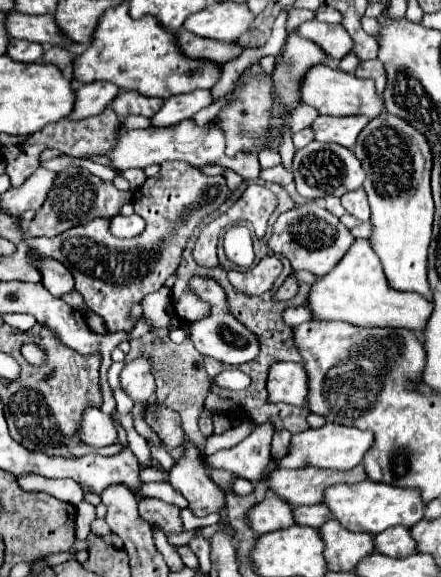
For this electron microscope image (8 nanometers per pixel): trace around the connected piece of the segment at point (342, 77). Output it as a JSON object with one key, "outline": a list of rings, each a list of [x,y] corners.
{"outline":[[[327,64],[313,66],[305,74],[305,80],[303,80],[303,86],[301,86],[301,100],[303,100],[303,104],[317,108],[319,114],[333,114],[333,116],[363,114],[367,118],[377,118],[385,110],[383,98],[377,94],[373,80],[357,78],[355,74],[343,72],[339,68],[331,68]]]}

